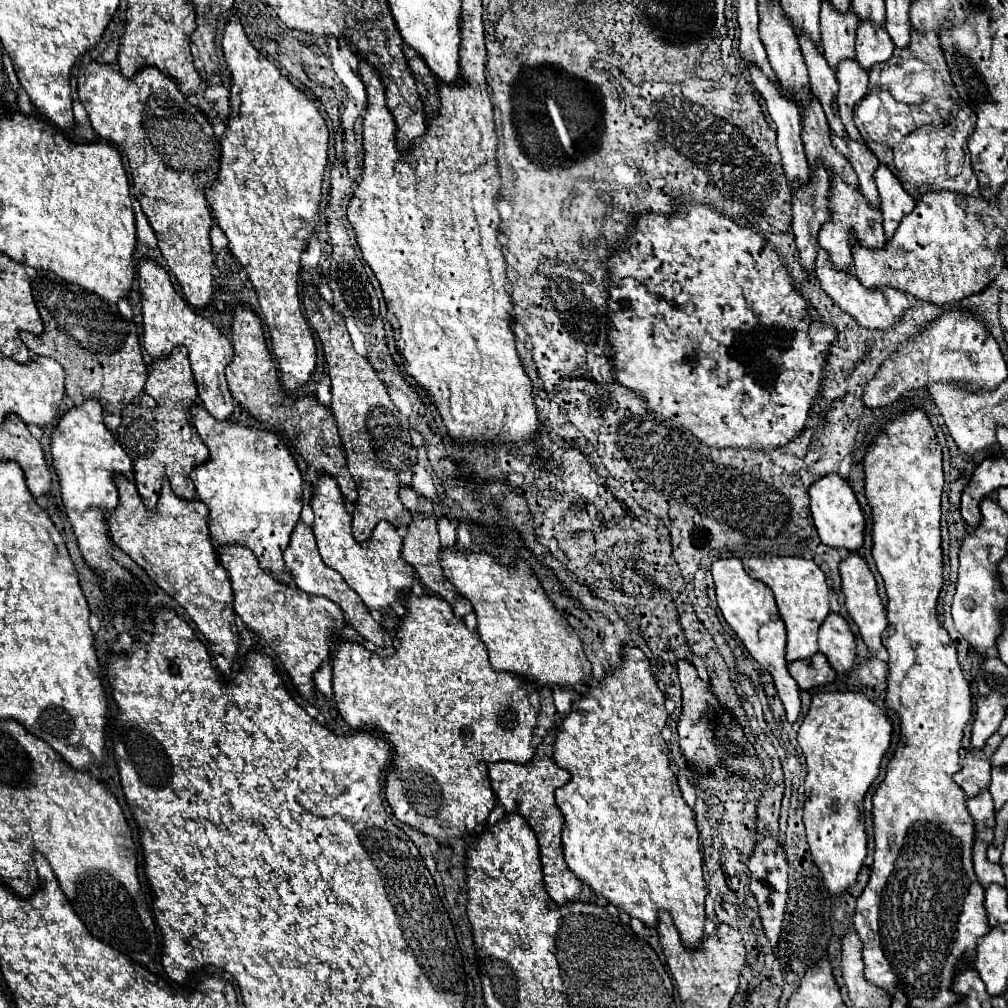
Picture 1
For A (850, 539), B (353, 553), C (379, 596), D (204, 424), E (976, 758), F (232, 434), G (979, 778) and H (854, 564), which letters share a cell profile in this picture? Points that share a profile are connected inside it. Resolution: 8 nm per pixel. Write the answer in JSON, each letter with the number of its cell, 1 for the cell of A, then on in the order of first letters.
{"A":1,"B":2,"C":2,"D":3,"E":4,"F":3,"G":4,"H":5}

